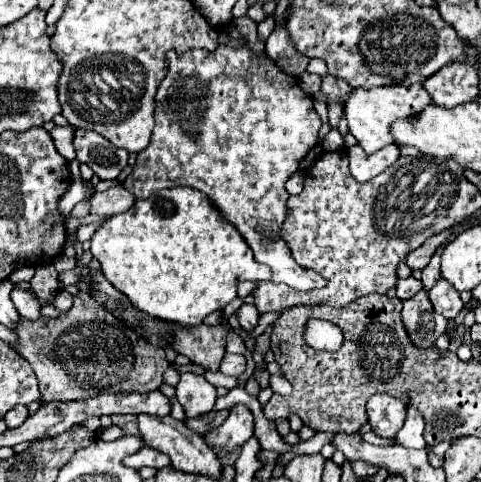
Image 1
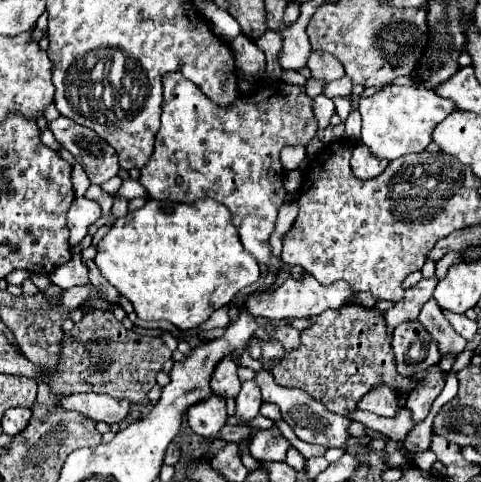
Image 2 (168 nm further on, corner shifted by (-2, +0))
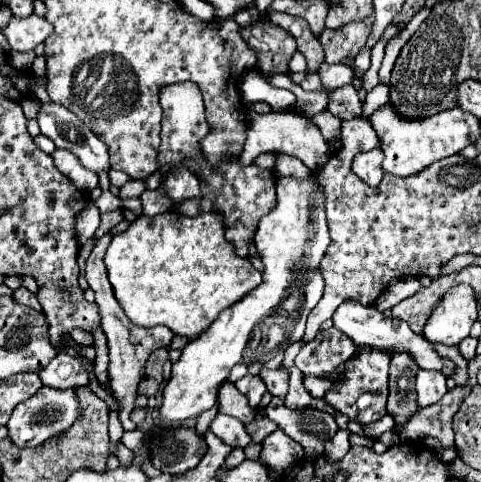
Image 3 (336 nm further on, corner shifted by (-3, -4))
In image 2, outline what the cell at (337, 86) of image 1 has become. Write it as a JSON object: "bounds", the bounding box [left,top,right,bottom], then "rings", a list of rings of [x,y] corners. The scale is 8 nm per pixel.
{"bounds":[306,51,344,83],"rings":[[[312,51],[310,57],[308,57],[306,67],[312,71],[312,77],[322,79],[322,81],[326,81],[326,83],[344,77],[344,67],[342,67],[334,57],[330,57],[328,53]]]}

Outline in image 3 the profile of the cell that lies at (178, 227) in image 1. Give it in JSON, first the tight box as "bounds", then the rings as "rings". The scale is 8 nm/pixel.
{"bounds":[105,211,261,339],"rings":[[[221,211],[199,217],[139,215],[123,233],[113,237],[105,265],[115,297],[135,325],[165,325],[189,339],[203,333],[223,309],[261,283],[261,273],[249,259],[239,257],[233,243],[227,241]]]}

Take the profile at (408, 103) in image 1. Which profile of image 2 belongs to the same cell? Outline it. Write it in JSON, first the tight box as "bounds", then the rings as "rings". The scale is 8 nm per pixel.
{"bounds":[358,85,456,161],"rings":[[[386,85],[374,97],[362,97],[358,109],[362,113],[362,143],[368,145],[376,157],[394,161],[408,153],[422,153],[432,143],[436,125],[444,121],[448,113],[456,111],[456,105],[424,87]]]}

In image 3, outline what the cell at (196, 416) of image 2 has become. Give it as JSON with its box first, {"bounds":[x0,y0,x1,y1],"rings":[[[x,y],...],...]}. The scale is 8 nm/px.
{"bounds":[209,413,251,447],"rings":[[[217,413],[215,419],[211,421],[211,427],[209,427],[223,443],[231,445],[231,447],[245,447],[251,443],[247,431],[245,431],[245,425],[231,417],[231,415],[225,415],[225,413]]]}

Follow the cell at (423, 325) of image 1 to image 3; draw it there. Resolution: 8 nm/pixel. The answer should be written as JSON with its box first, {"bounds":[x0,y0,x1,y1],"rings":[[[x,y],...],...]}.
{"bounds":[387,353,419,425],"rings":[[[393,353],[391,355],[391,371],[389,371],[389,401],[387,411],[395,417],[395,425],[403,425],[409,413],[415,413],[415,375],[419,373],[417,361],[409,353]]]}

